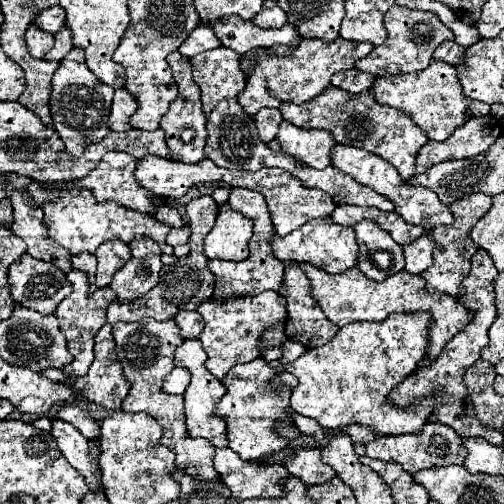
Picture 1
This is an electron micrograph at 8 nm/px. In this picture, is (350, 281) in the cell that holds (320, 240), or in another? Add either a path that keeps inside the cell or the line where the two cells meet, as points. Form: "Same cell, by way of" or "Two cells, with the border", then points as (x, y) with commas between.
Two cells, with the border (299, 263), (309, 263), (332, 275), (339, 275), (348, 269), (355, 268)

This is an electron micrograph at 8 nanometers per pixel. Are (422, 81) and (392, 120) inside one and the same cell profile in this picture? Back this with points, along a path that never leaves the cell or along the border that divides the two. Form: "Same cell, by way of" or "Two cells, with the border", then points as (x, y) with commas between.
Two cells, with the border (369, 90), (380, 103), (393, 107), (395, 110), (403, 112), (403, 114), (410, 115), (412, 121), (428, 136), (429, 140)

